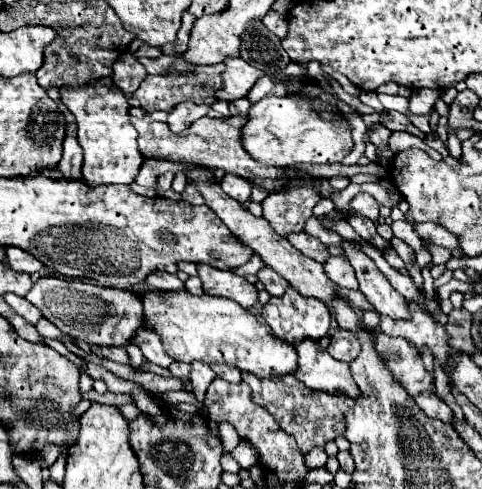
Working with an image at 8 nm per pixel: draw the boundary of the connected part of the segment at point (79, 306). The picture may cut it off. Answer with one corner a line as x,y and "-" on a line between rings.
53,276
39,278
25,296
41,314
53,322
61,332
83,340
91,346
127,346
133,342
133,334
145,324
143,300
133,290
103,288
77,280
59,280

